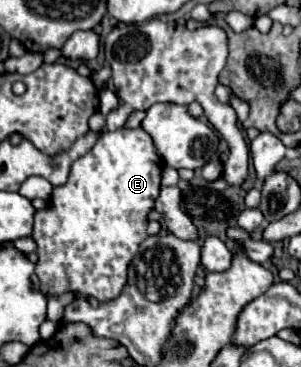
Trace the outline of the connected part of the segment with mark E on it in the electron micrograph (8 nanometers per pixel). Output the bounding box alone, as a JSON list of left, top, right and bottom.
[31,128,161,302]

